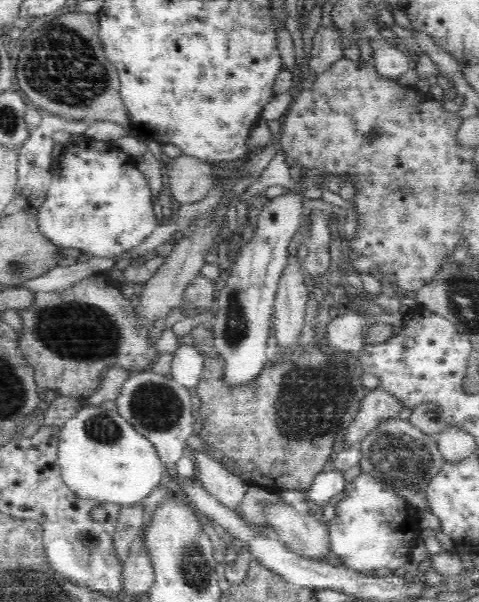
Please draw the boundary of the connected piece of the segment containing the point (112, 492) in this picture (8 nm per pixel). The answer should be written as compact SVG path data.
M84 405L76 416L65 422L60 429L58 447L59 467L64 484L76 497L91 499L97 504L116 503L130 506L141 502L160 484L162 474L167 470L155 445L151 443L134 425L119 415L117 409L103 409L99 406Z

